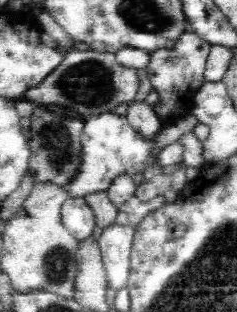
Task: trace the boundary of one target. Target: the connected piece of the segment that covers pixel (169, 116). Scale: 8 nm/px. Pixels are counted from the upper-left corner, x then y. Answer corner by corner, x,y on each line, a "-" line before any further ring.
187,31
176,38
173,49
159,49
151,53
151,60
149,60
146,70
152,90
160,95
159,102
153,106
160,122
160,132
163,132
171,121
180,116
178,114
180,111
186,114
192,108
195,92
206,81
203,74
205,74
206,61
212,49
211,46
212,43
199,38
197,33

